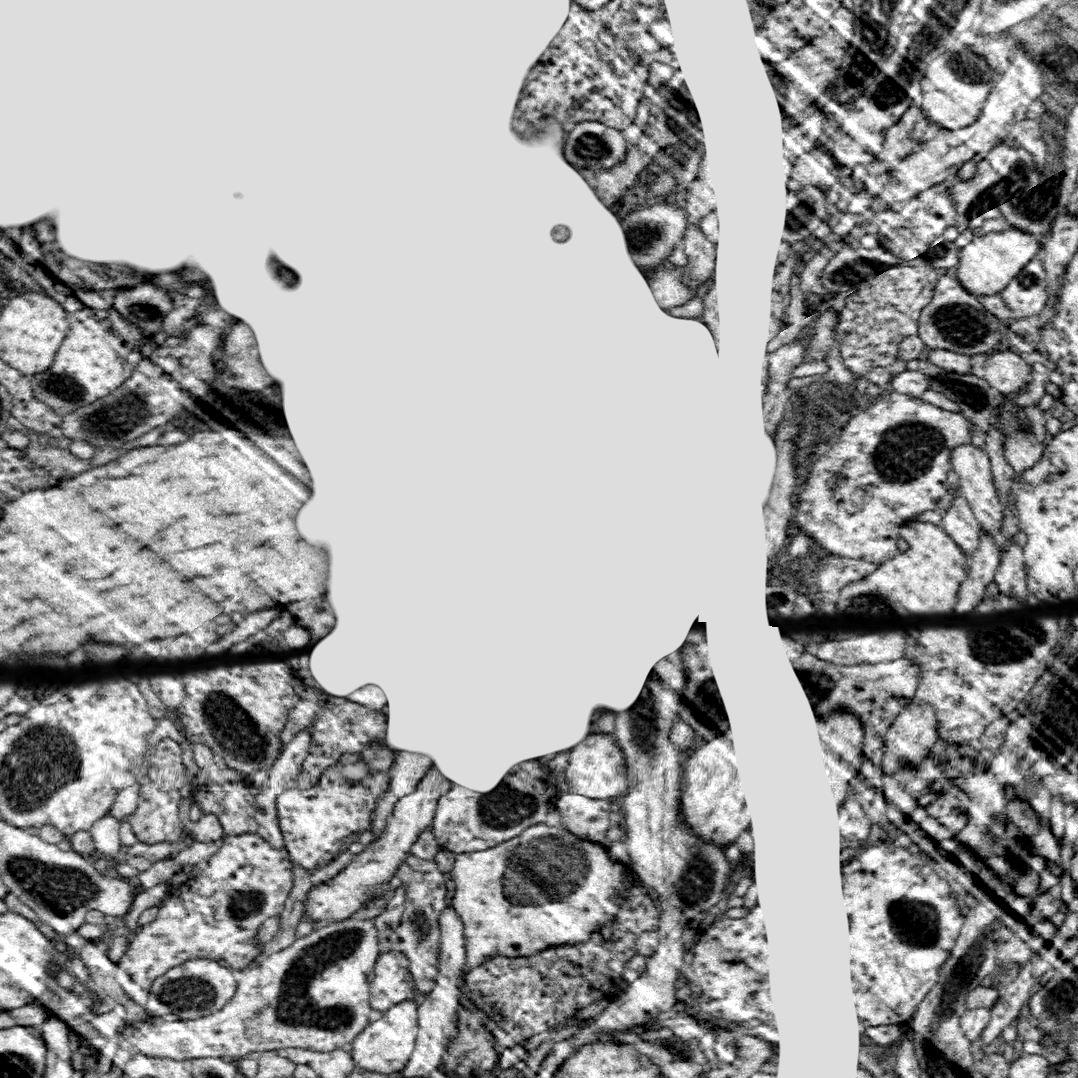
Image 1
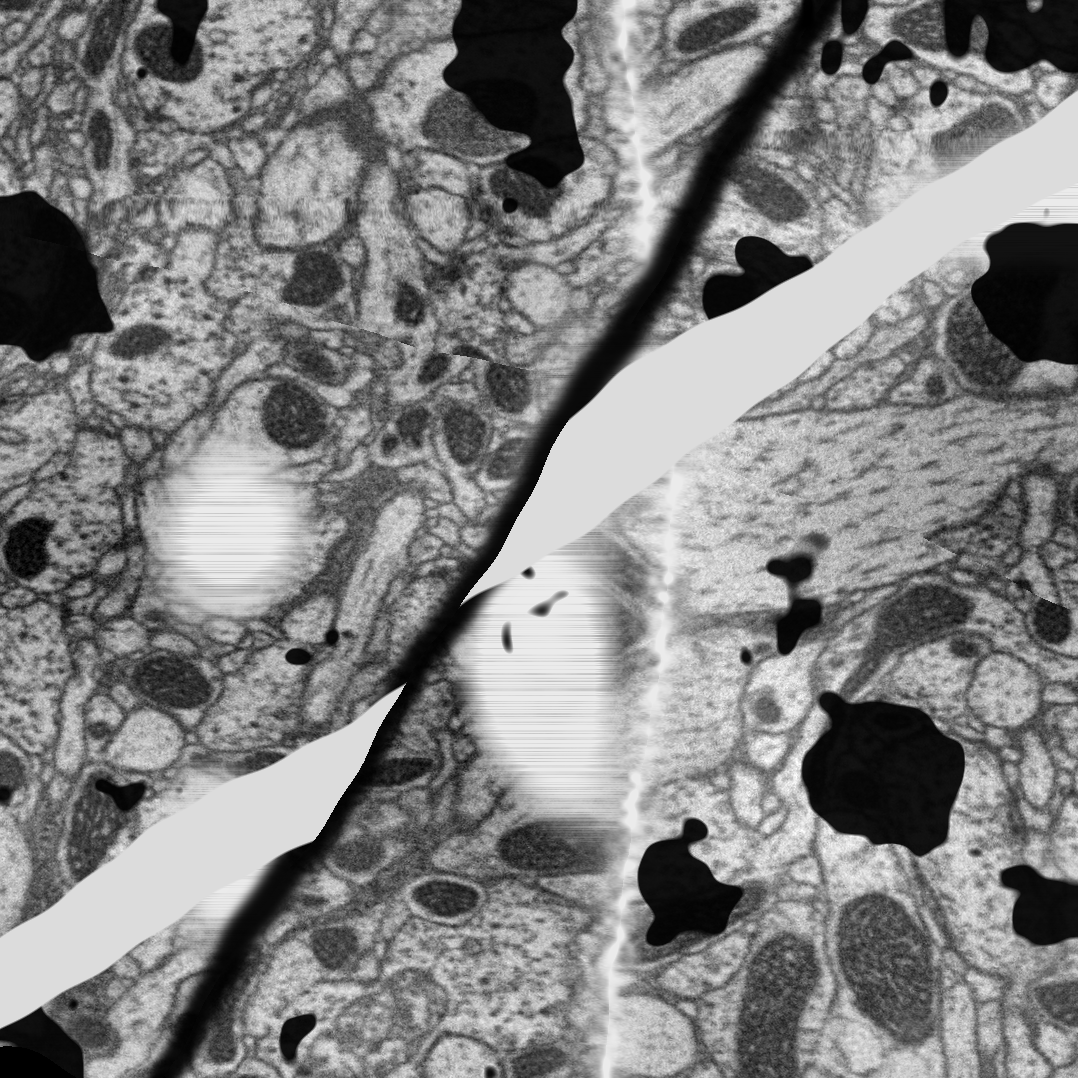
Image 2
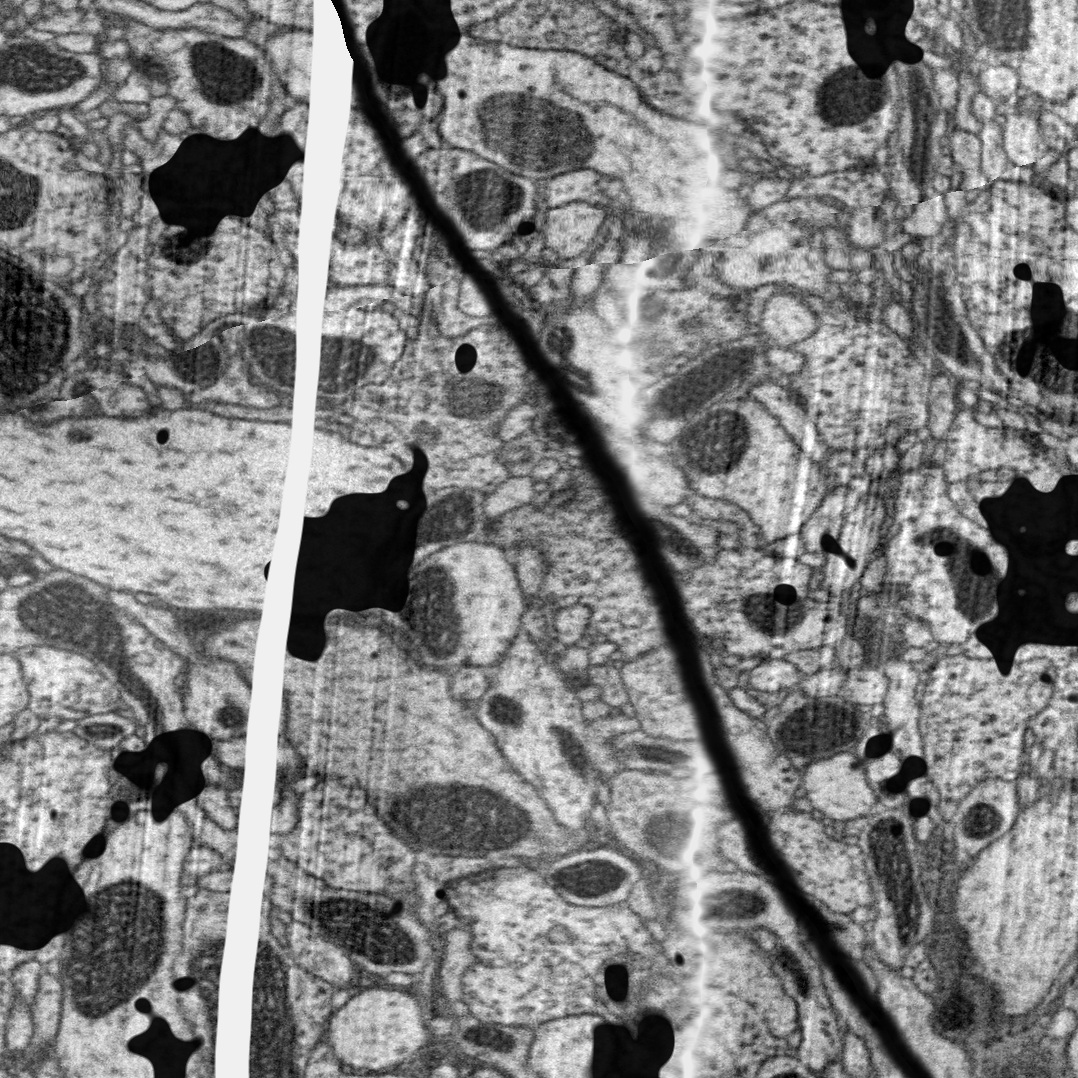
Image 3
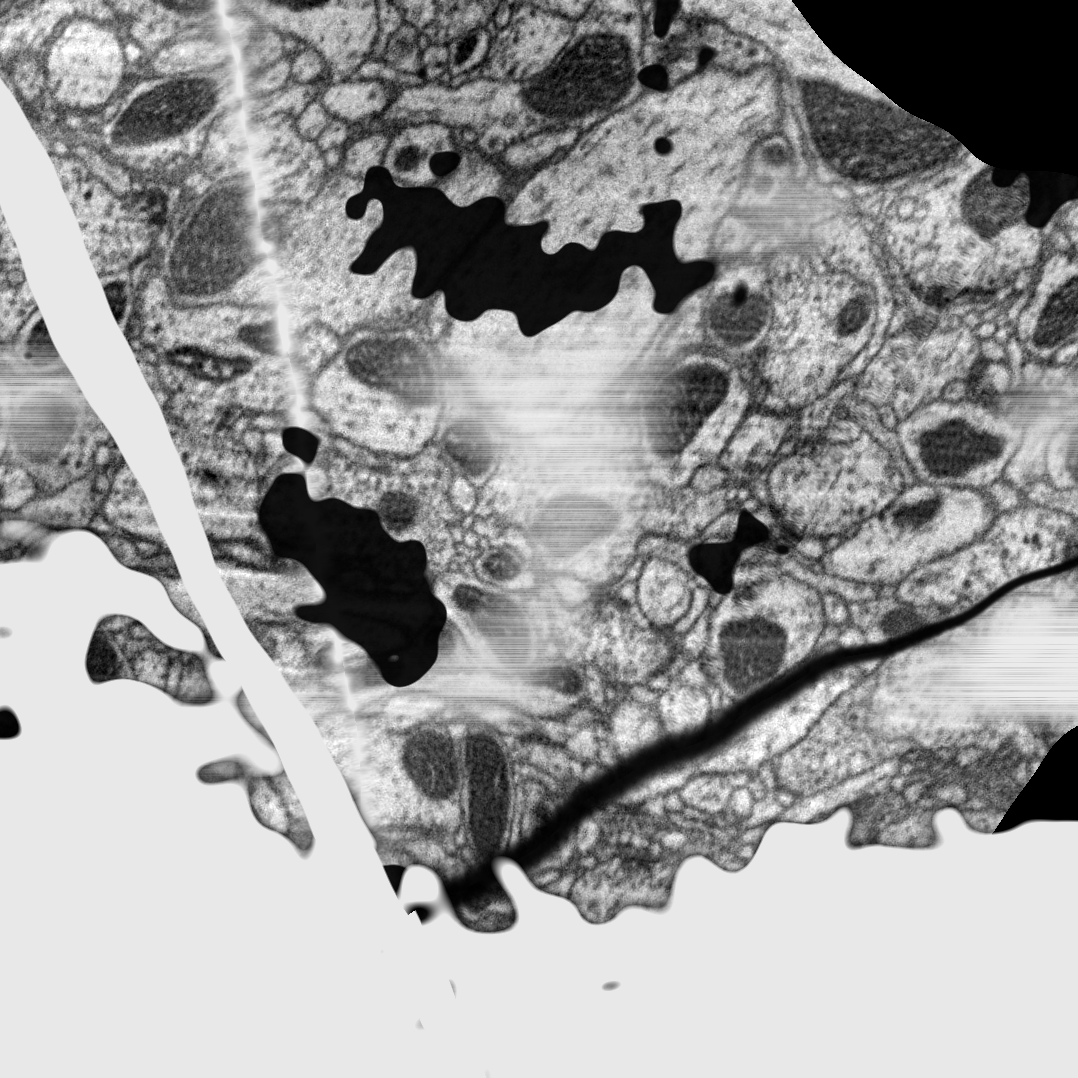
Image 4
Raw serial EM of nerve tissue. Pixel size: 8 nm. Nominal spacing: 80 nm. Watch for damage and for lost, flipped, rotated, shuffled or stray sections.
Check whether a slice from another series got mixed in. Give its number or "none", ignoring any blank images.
none

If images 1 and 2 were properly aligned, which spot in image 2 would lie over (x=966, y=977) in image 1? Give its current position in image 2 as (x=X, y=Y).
(x=115, y=3)

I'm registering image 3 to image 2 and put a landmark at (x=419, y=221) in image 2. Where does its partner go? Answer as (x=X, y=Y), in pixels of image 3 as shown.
(x=594, y=237)

